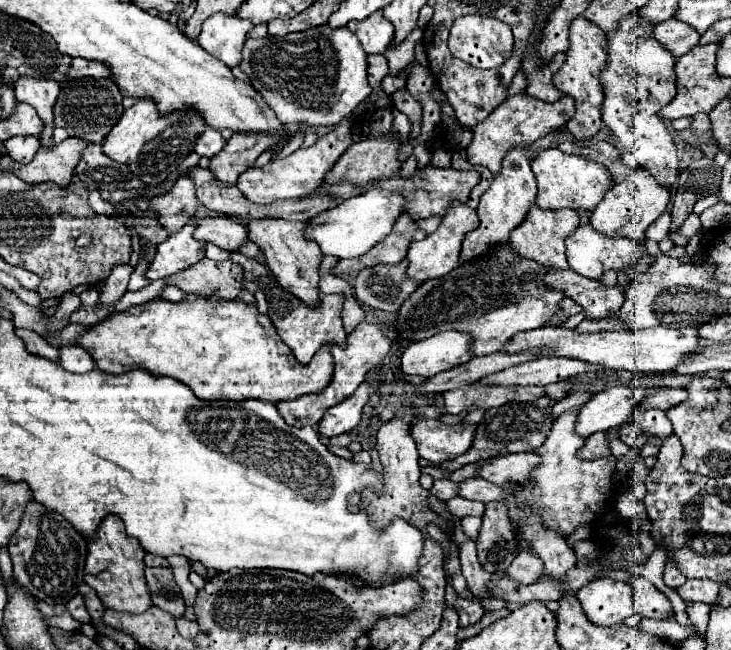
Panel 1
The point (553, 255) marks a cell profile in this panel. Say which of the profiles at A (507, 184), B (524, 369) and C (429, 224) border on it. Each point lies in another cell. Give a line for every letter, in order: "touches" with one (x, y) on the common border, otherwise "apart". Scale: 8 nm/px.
A: touches (521, 223)
B: apart
C: apart

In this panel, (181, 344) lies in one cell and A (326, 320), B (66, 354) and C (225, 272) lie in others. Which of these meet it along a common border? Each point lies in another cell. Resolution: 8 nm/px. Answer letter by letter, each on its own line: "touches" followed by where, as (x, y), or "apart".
A: touches (289, 347)
B: touches (88, 353)
C: touches (210, 295)

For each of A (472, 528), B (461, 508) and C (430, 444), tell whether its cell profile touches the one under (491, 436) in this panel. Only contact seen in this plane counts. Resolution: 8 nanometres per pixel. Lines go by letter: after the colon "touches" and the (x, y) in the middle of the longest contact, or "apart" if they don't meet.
A: apart
B: apart
C: touches (464, 452)

